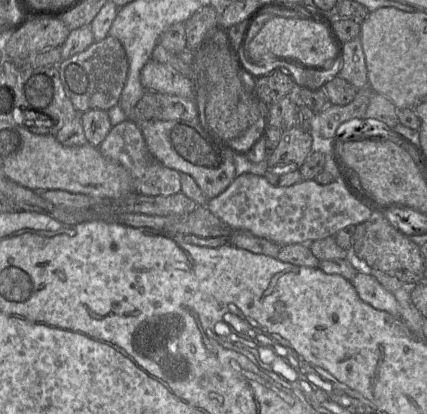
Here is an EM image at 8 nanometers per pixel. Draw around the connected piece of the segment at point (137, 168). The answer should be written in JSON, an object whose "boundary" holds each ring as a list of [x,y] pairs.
{"boundary":[[[126,119],[113,126],[97,148],[105,158],[122,165],[128,171],[135,193],[168,196],[181,191],[180,173],[165,167],[150,154],[140,126],[135,122]]]}

